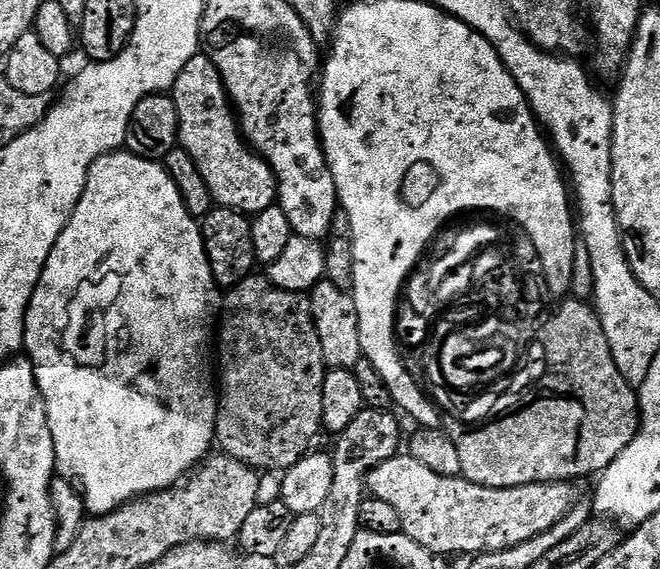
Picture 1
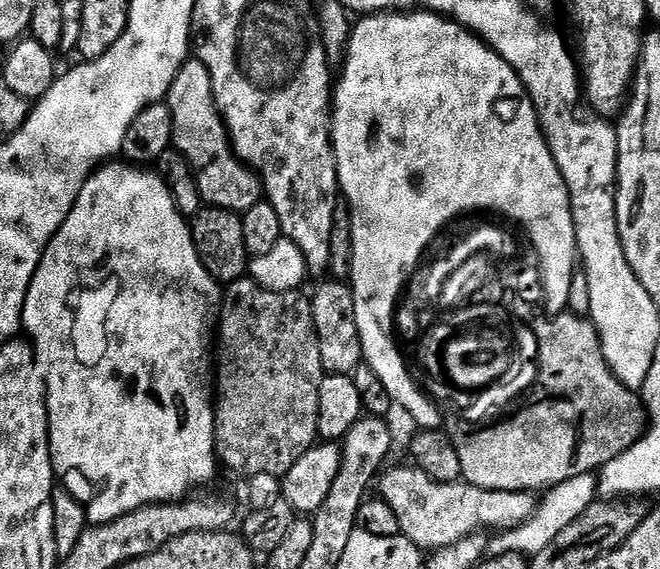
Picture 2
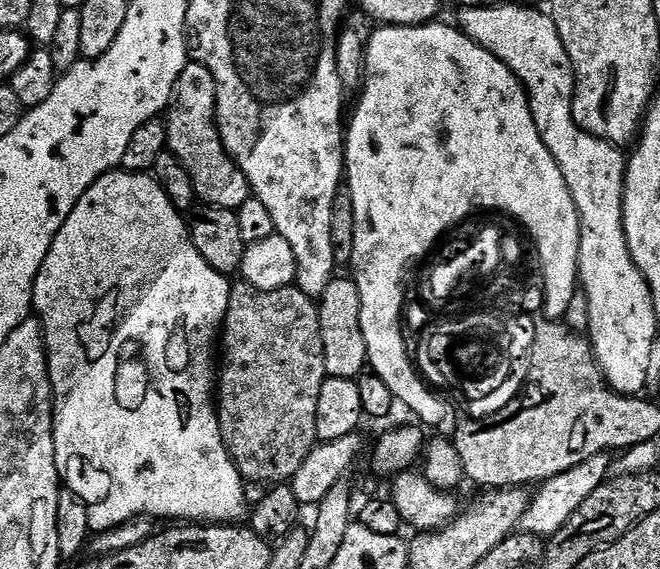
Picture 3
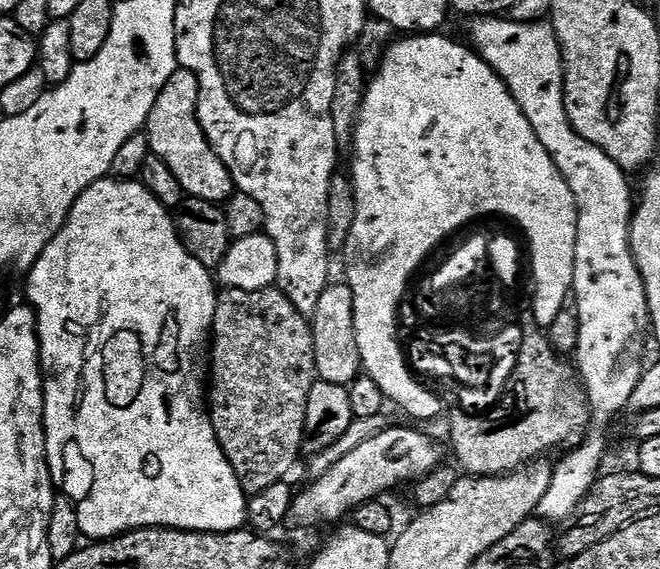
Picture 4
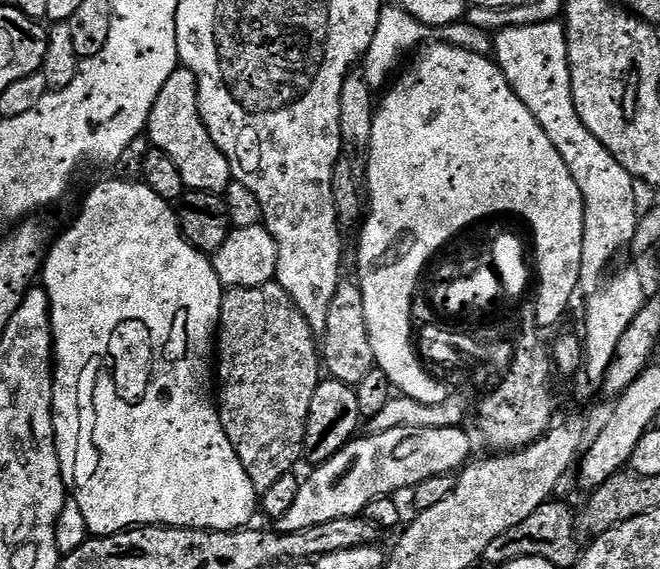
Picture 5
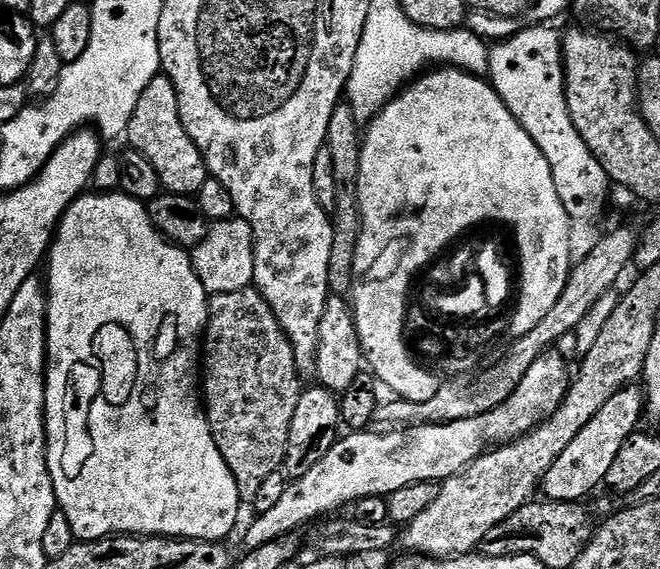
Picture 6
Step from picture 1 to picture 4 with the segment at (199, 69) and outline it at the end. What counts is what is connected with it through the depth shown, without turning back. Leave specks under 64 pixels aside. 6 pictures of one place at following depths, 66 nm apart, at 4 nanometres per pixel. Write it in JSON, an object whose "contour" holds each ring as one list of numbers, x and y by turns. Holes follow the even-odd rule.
{"contour":[[177,70,170,78,170,82,166,82,166,86,158,94,158,98,154,102,154,110,150,110,148,115,148,123,146,125,148,146,151,155,159,159,172,172,174,178,179,182,185,197,194,200,204,200,207,204,220,206,232,199,234,185,230,170,222,162,222,158,218,158,218,154,213,150,207,134,202,130,200,119,196,113,199,101,200,83,196,75,192,72]]}

